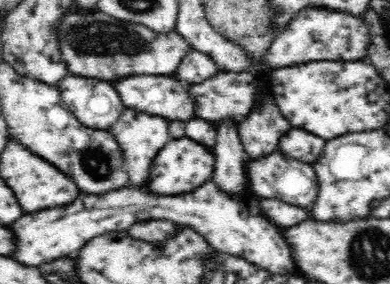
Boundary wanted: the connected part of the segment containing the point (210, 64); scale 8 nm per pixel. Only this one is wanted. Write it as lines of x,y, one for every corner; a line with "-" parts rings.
191,50
183,57
183,61
173,75
184,83
195,84
213,77
217,72
219,68
209,55
198,50

